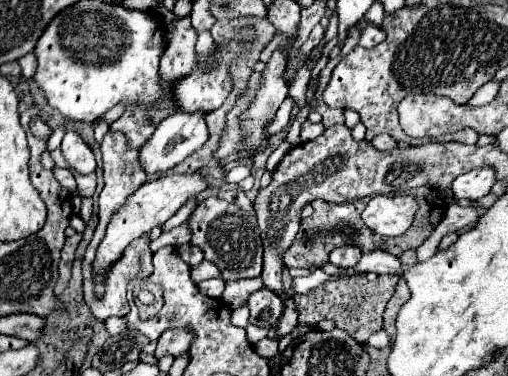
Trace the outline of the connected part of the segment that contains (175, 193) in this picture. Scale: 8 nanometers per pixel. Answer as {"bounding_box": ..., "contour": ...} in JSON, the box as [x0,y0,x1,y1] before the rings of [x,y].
{"bounding_box":[91,172,209,298],"contour":[[[191,172],[191,174],[173,174],[173,176],[163,176],[163,178],[157,178],[155,182],[149,182],[149,184],[143,184],[135,194],[129,196],[129,202],[125,202],[125,206],[121,206],[109,226],[107,226],[107,232],[97,248],[97,254],[95,254],[95,260],[91,262],[91,268],[93,268],[93,282],[95,282],[95,294],[97,298],[103,298],[105,294],[105,288],[103,288],[103,282],[105,282],[105,274],[107,270],[113,266],[113,262],[117,262],[117,258],[123,256],[125,248],[141,238],[143,234],[149,234],[155,226],[163,226],[187,200],[189,196],[197,196],[199,192],[207,190],[209,184],[205,178],[201,178],[199,172]]]}

